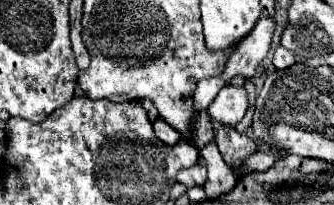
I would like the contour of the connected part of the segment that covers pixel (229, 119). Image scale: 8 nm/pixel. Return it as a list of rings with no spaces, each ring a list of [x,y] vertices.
[[[227,86],[219,92],[219,96],[211,102],[209,106],[209,116],[215,118],[221,124],[227,126],[235,126],[247,110],[249,102],[247,102],[247,92],[245,88],[235,88],[235,86]]]

